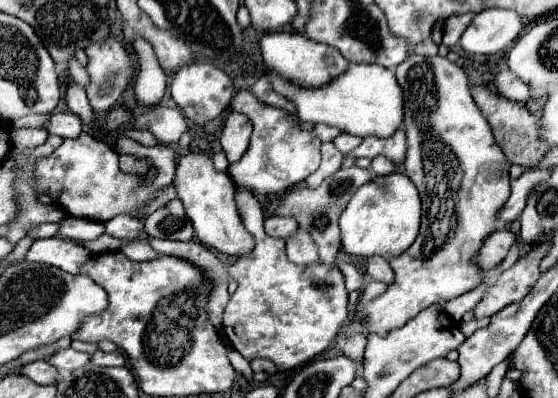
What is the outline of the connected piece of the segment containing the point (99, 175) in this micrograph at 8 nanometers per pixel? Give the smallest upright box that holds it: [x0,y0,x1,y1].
[33,132,175,221]

